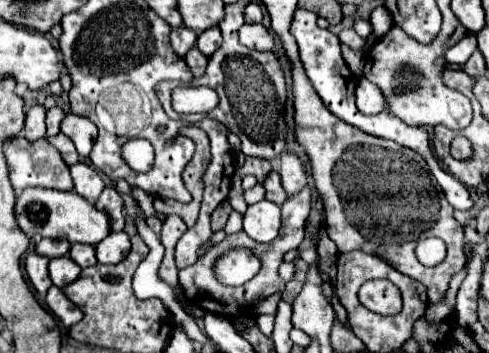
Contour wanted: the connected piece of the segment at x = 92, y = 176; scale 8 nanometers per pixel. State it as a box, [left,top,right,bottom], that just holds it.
[71,161,105,203]

